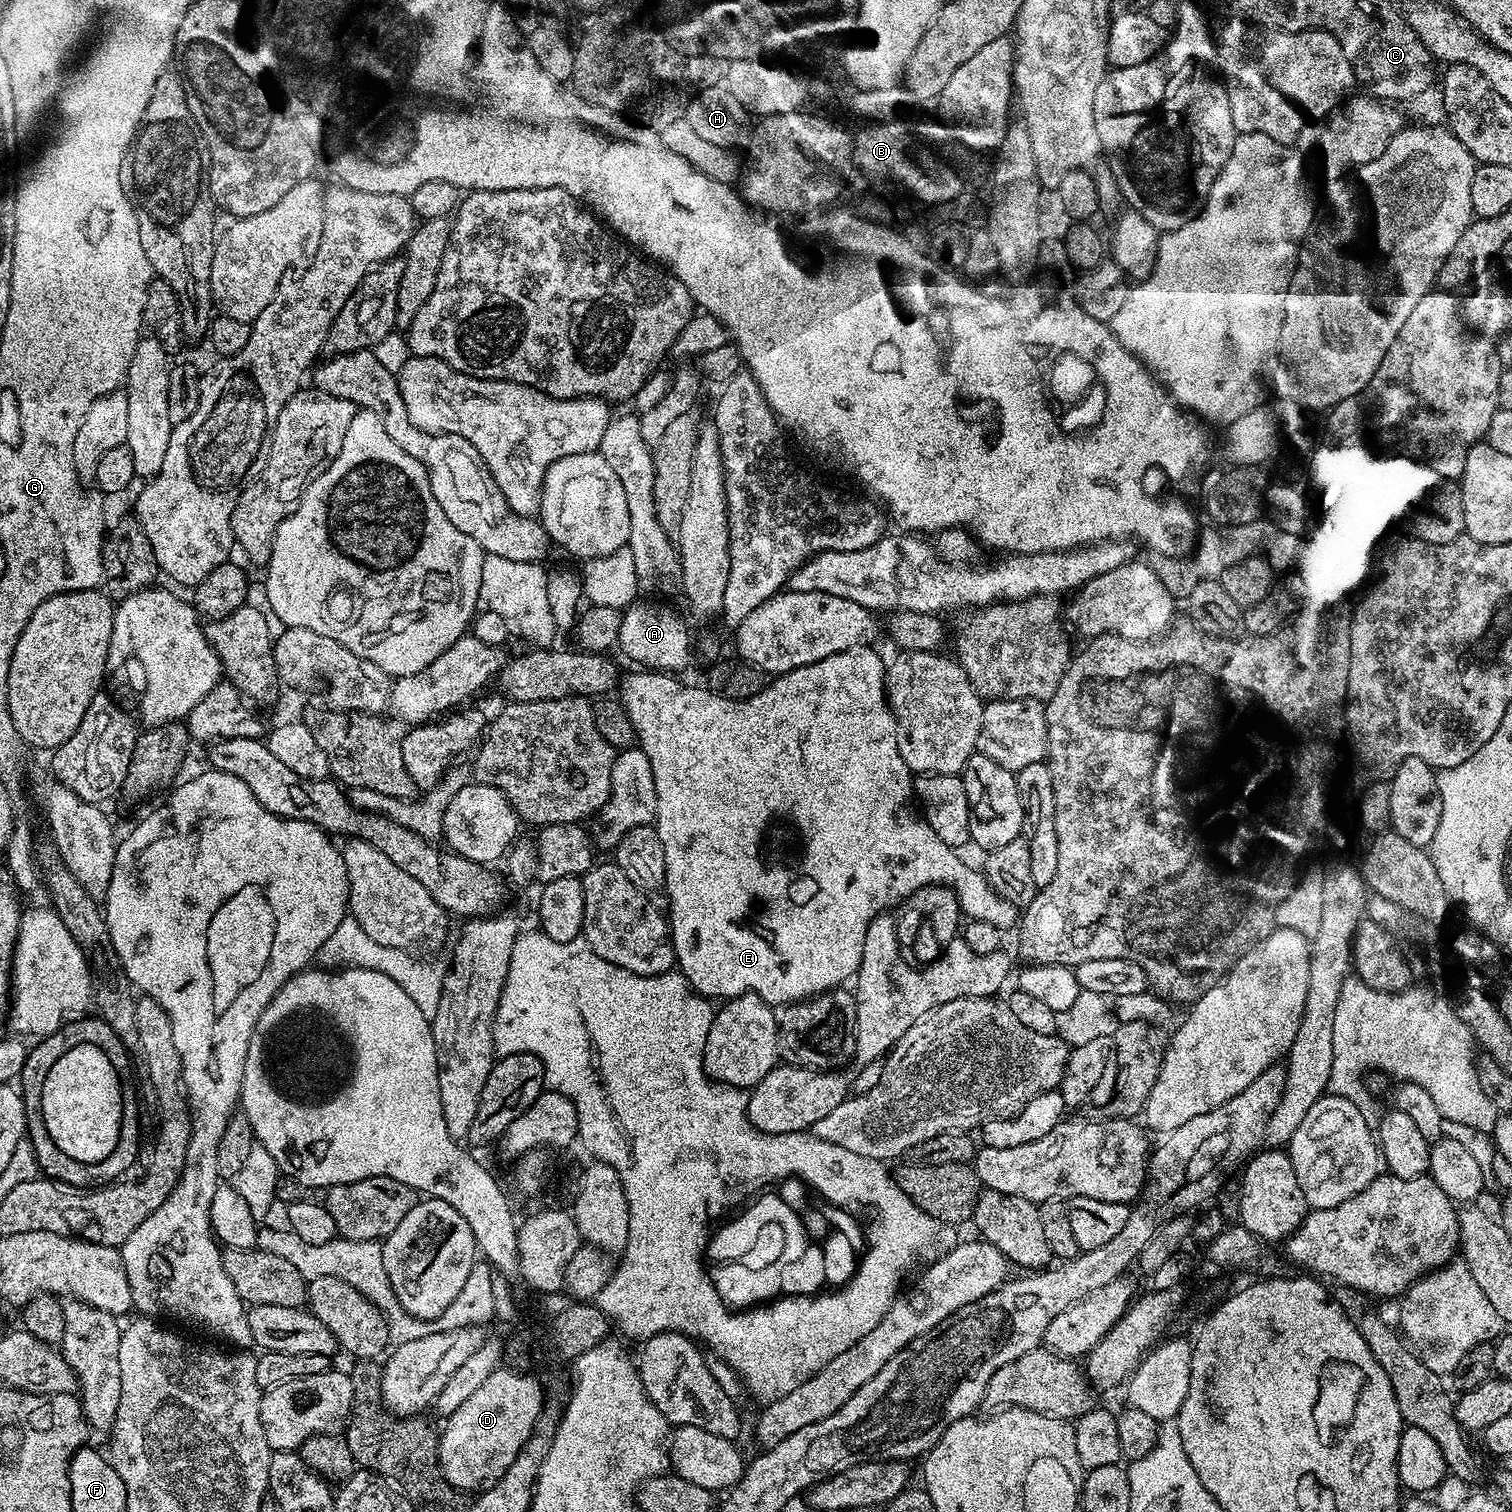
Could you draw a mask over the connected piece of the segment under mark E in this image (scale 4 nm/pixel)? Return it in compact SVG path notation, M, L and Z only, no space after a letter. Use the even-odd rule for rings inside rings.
M861 646L859 648L851 648L842 654L830 654L830 658L822 658L813 664L802 666L798 670L790 670L789 672L781 672L775 677L773 682L765 683L760 692L754 694L746 700L732 700L729 697L719 696L715 692L700 688L680 688L680 684L675 675L657 672L655 670L632 670L628 677L623 677L622 683L618 688L618 699L624 705L626 714L630 718L630 722L636 731L635 743L646 754L646 758L650 758L650 770L654 770L654 790L658 794L658 806L656 807L656 819L654 827L658 838L662 838L662 854L666 854L666 878L664 879L663 891L668 892L668 904L672 909L667 909L666 917L671 927L671 938L673 950L676 952L676 961L678 971L688 980L689 986L697 996L705 998L713 998L712 996L720 996L719 998L731 998L733 996L741 996L744 992L756 992L763 998L766 1003L773 1006L787 1006L790 1004L798 1004L801 1000L807 1000L810 996L818 996L821 992L831 992L833 988L841 987L845 982L851 981L855 977L856 972L860 969L862 962L862 946L866 938L866 930L868 923L874 917L887 913L892 910L895 904L900 904L907 901L918 890L923 888L931 888L933 886L947 886L953 889L960 903L961 913L968 920L981 920L982 922L990 922L994 926L998 926L1001 930L1008 930L1008 927L1015 925L1018 920L1018 909L1016 905L1010 903L1006 898L998 896L991 886L988 885L988 879L984 877L983 871L971 868L966 861L960 857L961 853L957 849L946 846L946 842L942 842L942 838L938 838L938 834L934 834L934 830L930 830L930 826L923 818L912 809L912 780L914 774L906 766L906 762L900 757L898 750L898 742L896 741L896 720L892 716L892 710L888 706L886 699L886 689L884 686L884 678L886 675L886 660L883 660L878 653L875 652L875 647Z

